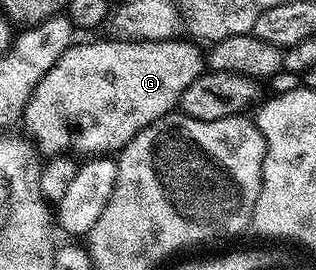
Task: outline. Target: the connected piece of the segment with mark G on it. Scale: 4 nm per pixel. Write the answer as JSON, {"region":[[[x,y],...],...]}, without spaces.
{"region":[[[175,37],[168,41],[158,42],[130,42],[127,40],[111,40],[112,42],[77,41],[66,52],[62,52],[62,56],[56,61],[54,68],[50,68],[50,72],[46,72],[46,76],[42,76],[42,80],[38,80],[38,86],[34,88],[34,92],[24,108],[22,127],[24,126],[25,131],[23,131],[23,133],[30,139],[32,146],[44,156],[74,156],[72,154],[108,156],[113,152],[123,150],[130,140],[134,140],[134,136],[138,132],[142,132],[142,128],[154,124],[154,120],[165,118],[166,115],[173,113],[180,105],[182,92],[186,92],[186,88],[190,88],[190,84],[194,84],[194,80],[198,80],[198,76],[205,73],[205,51],[203,49],[200,51],[199,48],[195,46],[195,44],[197,45],[195,41],[192,41],[192,43],[182,42],[181,40],[182,39]]]}

